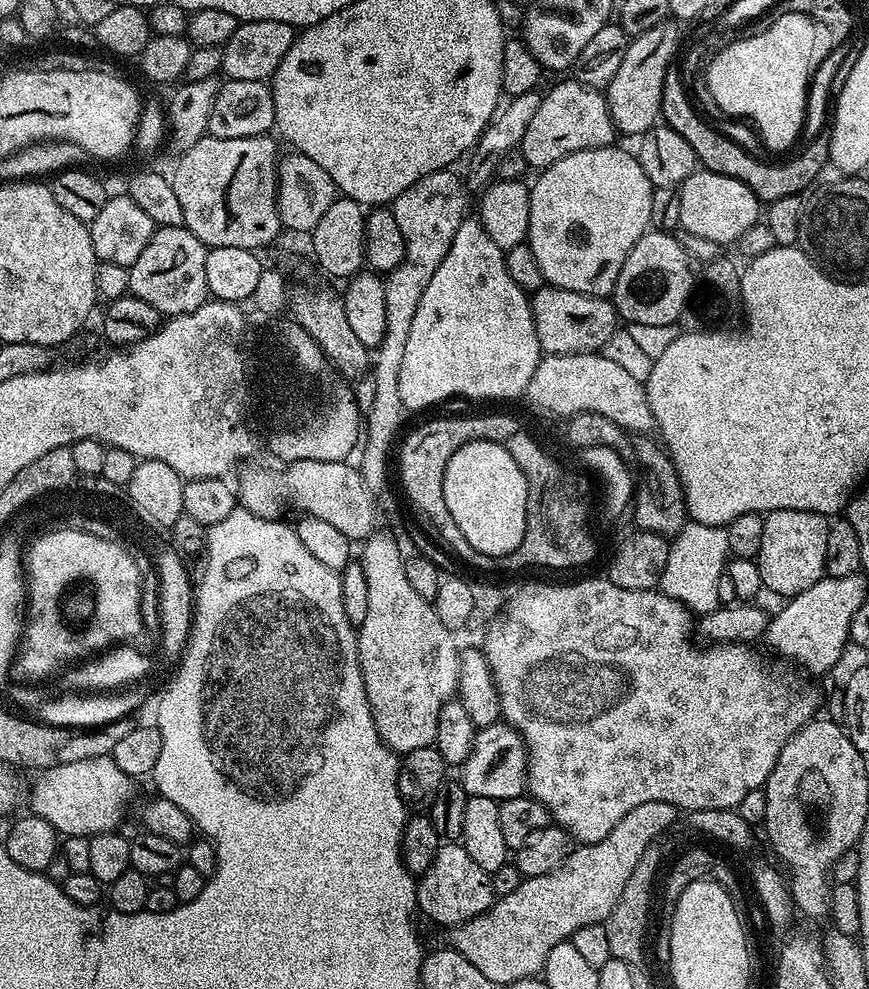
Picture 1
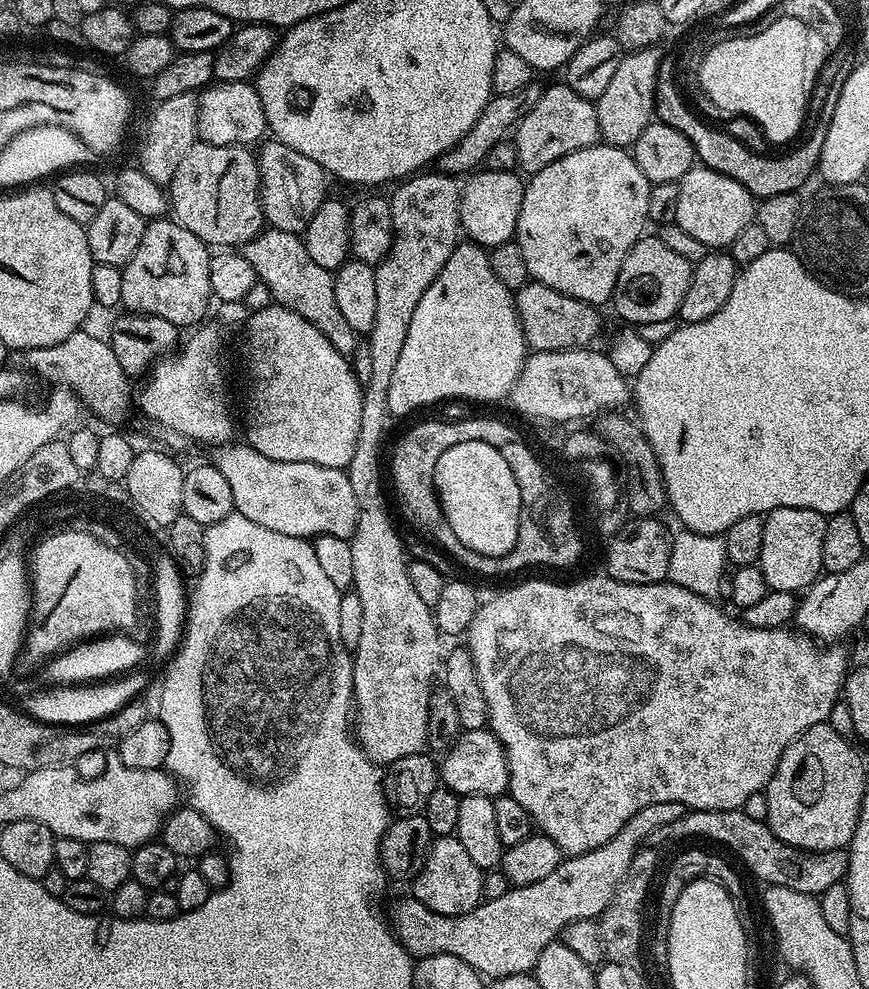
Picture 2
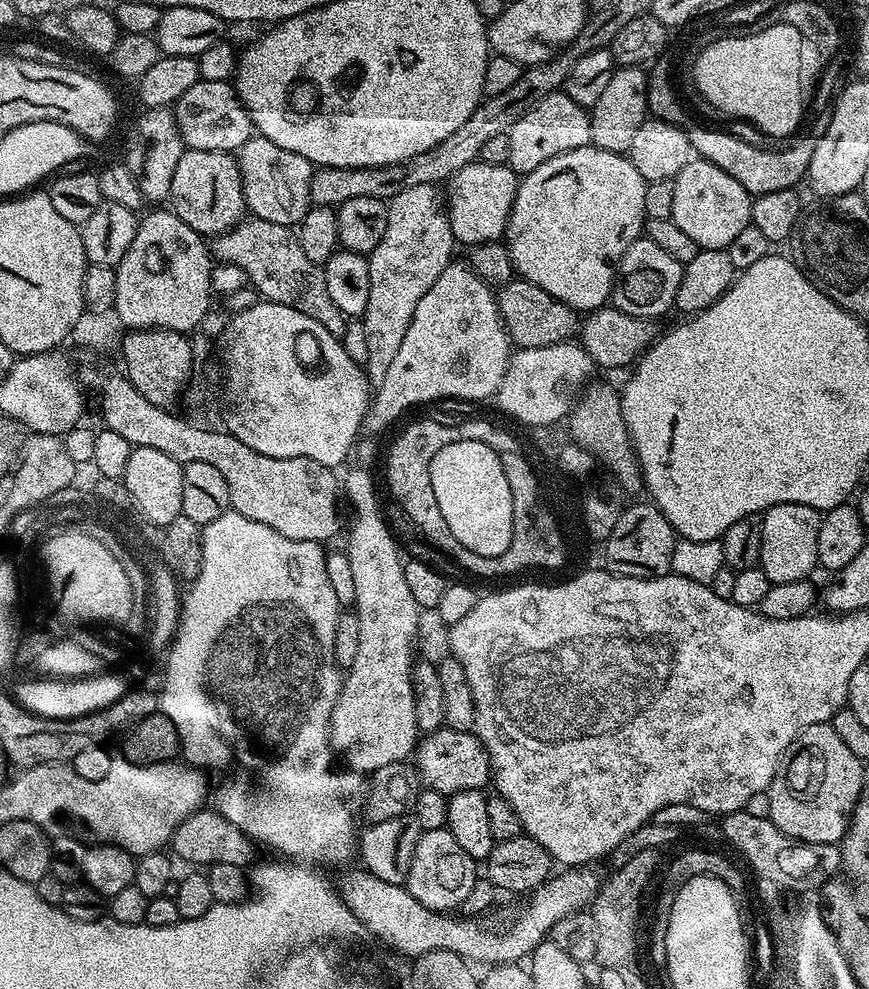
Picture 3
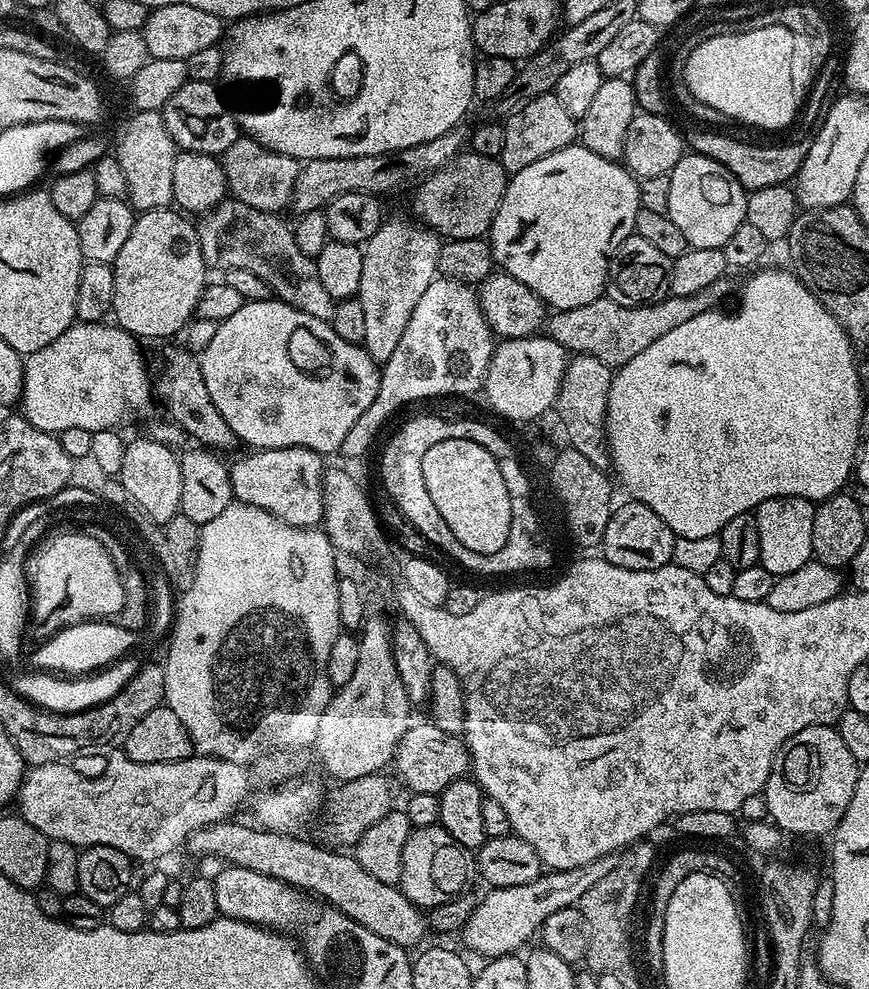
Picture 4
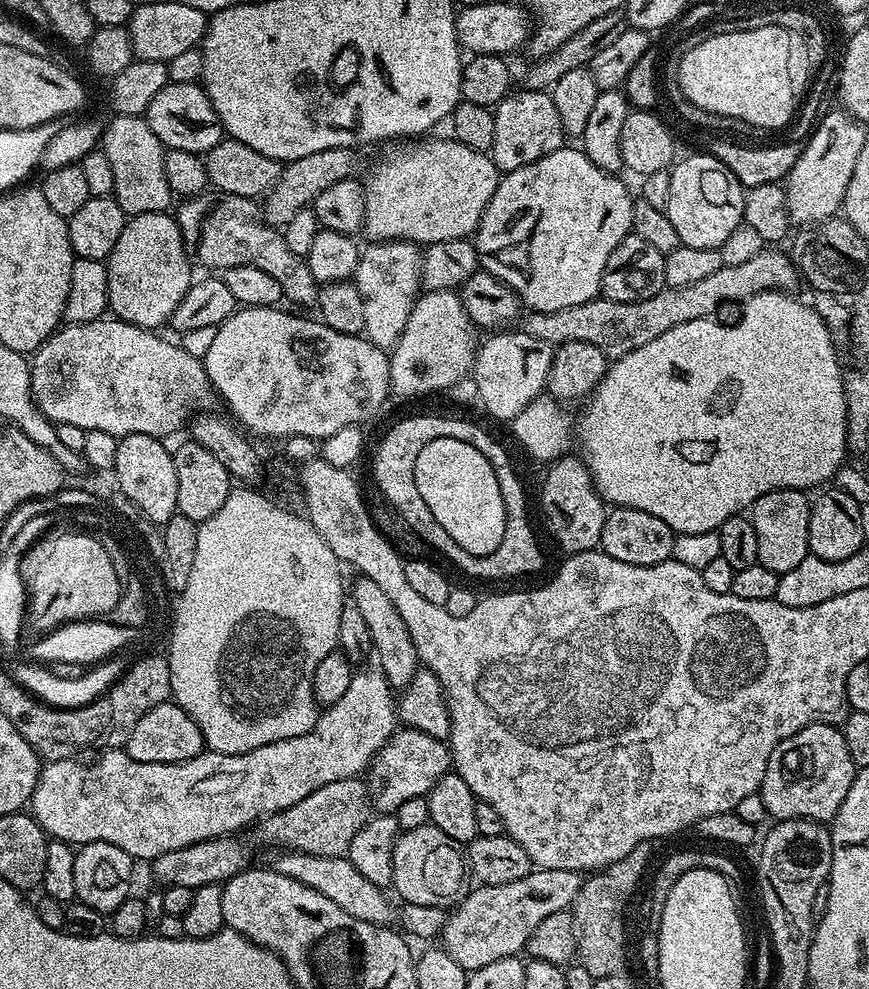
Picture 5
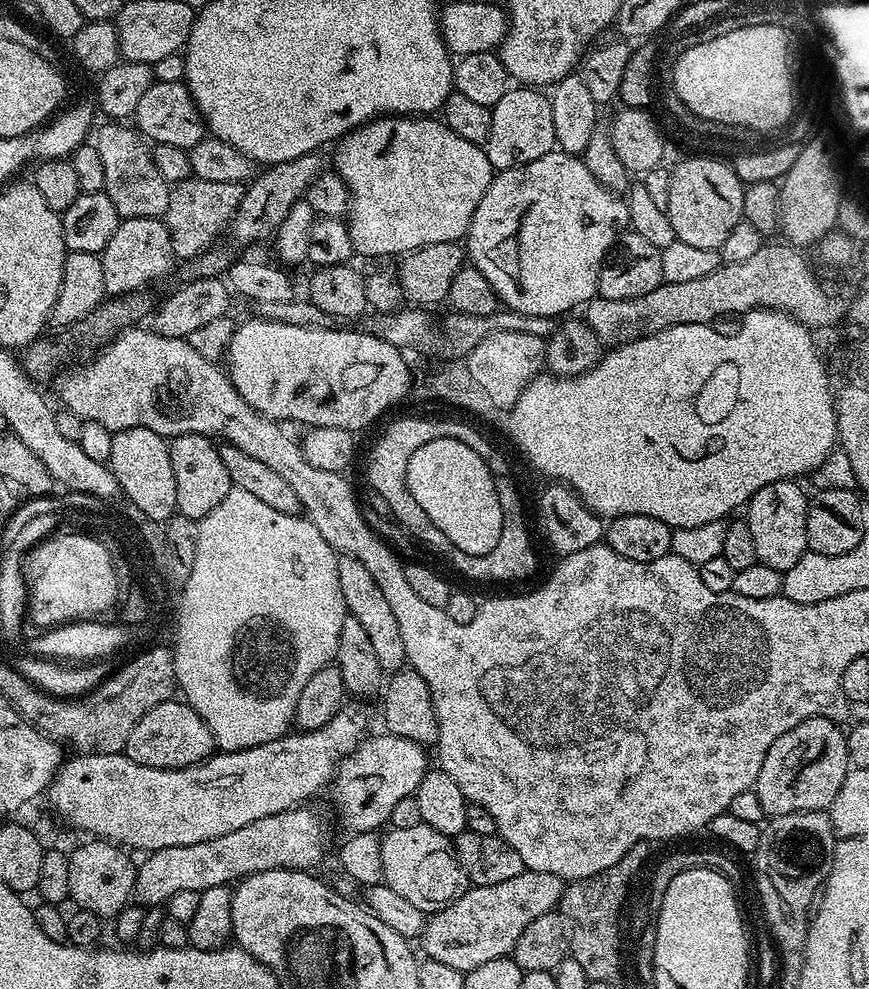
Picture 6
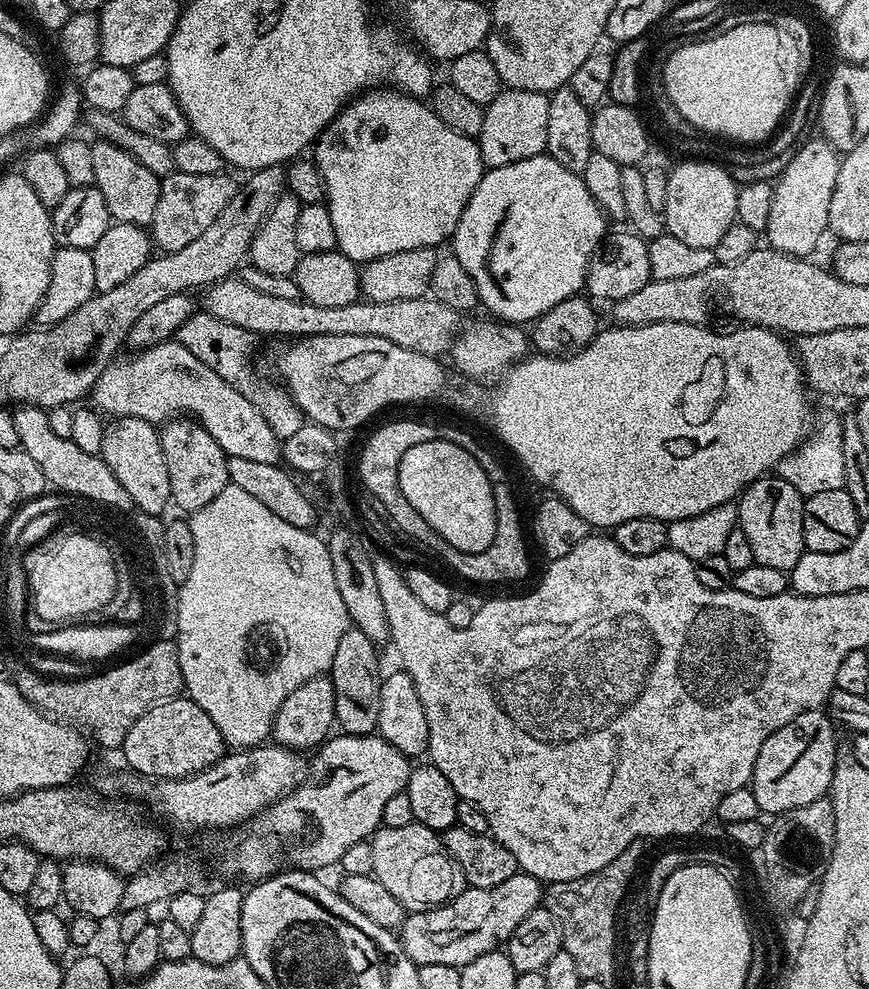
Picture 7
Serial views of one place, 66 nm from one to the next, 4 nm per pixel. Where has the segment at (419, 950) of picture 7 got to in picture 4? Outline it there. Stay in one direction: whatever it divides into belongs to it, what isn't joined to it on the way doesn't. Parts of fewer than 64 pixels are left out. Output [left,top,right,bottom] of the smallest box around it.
[462,852,620,958]

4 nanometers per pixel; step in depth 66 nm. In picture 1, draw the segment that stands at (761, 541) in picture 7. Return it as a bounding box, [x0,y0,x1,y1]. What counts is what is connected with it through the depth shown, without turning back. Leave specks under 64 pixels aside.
[756,510,829,598]

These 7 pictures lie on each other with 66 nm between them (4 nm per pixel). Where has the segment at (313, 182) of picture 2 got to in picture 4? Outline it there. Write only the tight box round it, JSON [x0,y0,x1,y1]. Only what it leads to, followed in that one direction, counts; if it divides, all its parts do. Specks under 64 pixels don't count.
[220,136,300,213]

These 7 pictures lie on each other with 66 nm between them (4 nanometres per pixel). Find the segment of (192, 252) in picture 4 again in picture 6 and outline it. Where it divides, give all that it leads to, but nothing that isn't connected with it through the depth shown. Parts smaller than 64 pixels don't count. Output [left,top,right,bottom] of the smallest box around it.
[99,218,174,297]

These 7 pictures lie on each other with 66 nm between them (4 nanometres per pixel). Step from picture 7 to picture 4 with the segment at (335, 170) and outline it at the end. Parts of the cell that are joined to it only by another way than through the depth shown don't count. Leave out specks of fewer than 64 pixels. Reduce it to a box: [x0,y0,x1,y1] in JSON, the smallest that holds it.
[412,150,509,240]

